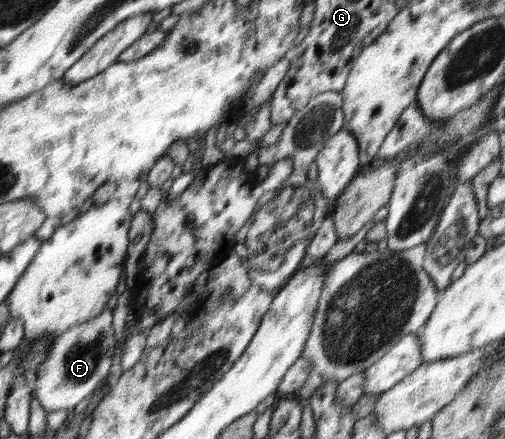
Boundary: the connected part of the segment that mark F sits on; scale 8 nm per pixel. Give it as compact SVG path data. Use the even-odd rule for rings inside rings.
M107 307L97 317L67 329L53 340L49 354L36 374L35 385L35 398L47 412L63 409L72 411L81 400L99 388L97 384L107 378L117 346L111 321L112 311Z

